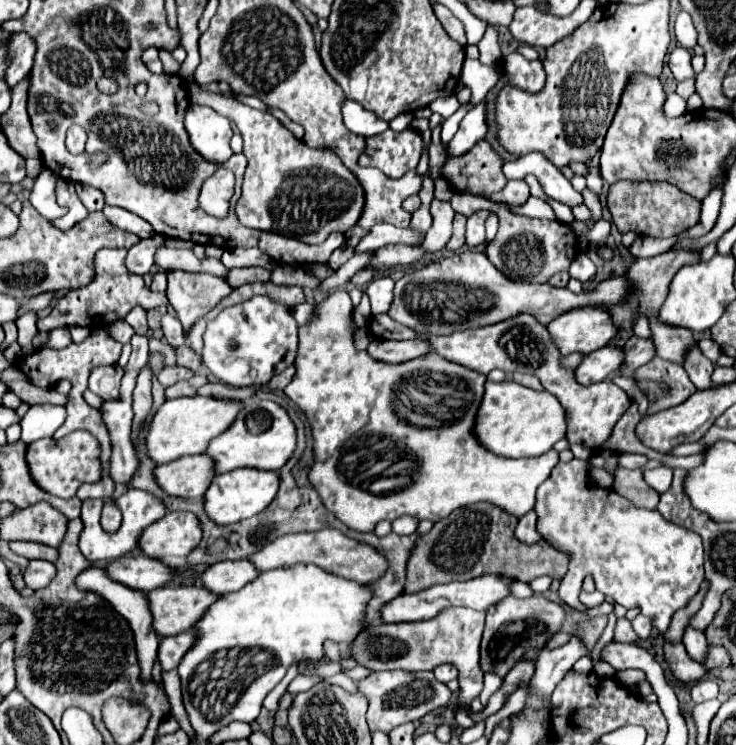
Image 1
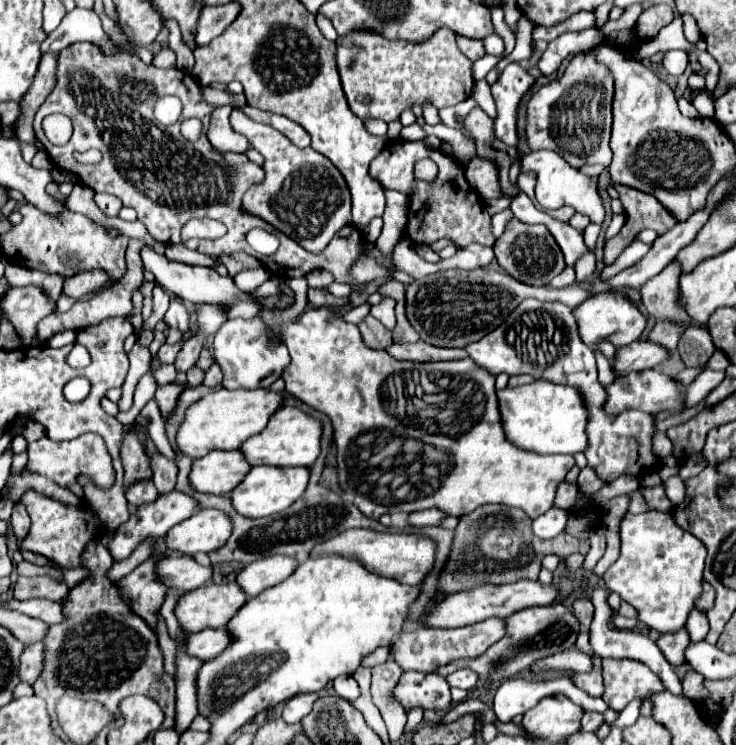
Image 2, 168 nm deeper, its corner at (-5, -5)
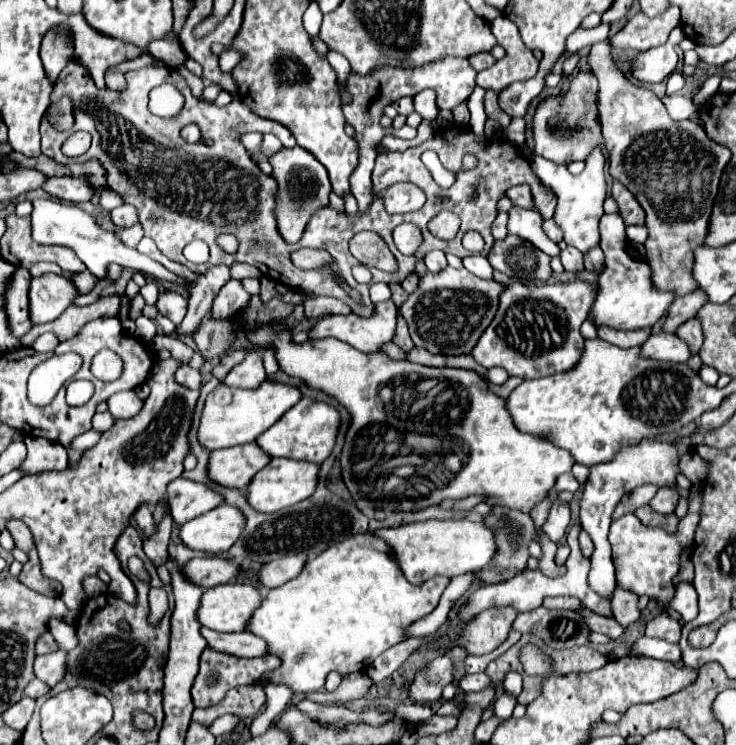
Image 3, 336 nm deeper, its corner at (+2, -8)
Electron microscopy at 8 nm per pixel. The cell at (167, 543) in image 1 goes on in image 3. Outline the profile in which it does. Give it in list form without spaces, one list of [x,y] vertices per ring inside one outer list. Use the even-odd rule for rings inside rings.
[[[220,504],[216,510],[186,522],[180,530],[180,538],[192,550],[222,554],[240,538],[244,524],[246,518],[236,506]]]

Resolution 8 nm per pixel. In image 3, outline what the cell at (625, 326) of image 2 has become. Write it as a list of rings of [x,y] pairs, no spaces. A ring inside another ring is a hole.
[[[604,214],[600,220],[600,234],[600,246],[606,254],[606,270],[598,278],[600,294],[592,306],[594,324],[606,324],[616,330],[638,330],[644,326],[654,326],[674,302],[674,292],[662,292],[654,286],[652,268],[630,248],[632,244],[624,234],[624,222],[620,214]]]

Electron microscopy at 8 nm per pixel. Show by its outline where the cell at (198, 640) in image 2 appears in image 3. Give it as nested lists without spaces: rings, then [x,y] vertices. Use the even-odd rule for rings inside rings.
[[[202,628],[202,632],[204,632],[208,646],[224,654],[246,656],[246,658],[268,654],[268,644],[260,636],[250,634],[248,630],[244,634],[228,634],[228,632],[214,632],[208,628]]]

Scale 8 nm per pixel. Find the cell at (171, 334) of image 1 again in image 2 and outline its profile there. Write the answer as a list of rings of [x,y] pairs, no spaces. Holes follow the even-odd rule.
[[[173,301],[169,305],[163,321],[167,323],[167,327],[175,327],[181,333],[185,333],[189,329],[189,311],[185,309],[185,305],[181,301]]]

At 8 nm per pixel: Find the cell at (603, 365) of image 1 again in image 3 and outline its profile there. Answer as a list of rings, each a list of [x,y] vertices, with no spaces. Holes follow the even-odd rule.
[[[668,332],[652,334],[642,344],[642,350],[644,350],[644,356],[662,358],[666,362],[688,362],[692,356],[688,344],[680,340],[676,334],[668,334]]]

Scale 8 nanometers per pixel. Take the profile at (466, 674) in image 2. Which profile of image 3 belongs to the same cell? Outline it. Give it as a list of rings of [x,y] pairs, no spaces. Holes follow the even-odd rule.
[[[468,674],[468,676],[464,676],[462,682],[460,682],[460,686],[462,686],[464,692],[478,692],[478,690],[484,690],[484,688],[488,688],[488,686],[492,686],[492,684],[494,684],[494,682],[492,682],[490,676],[486,676],[486,674]]]

